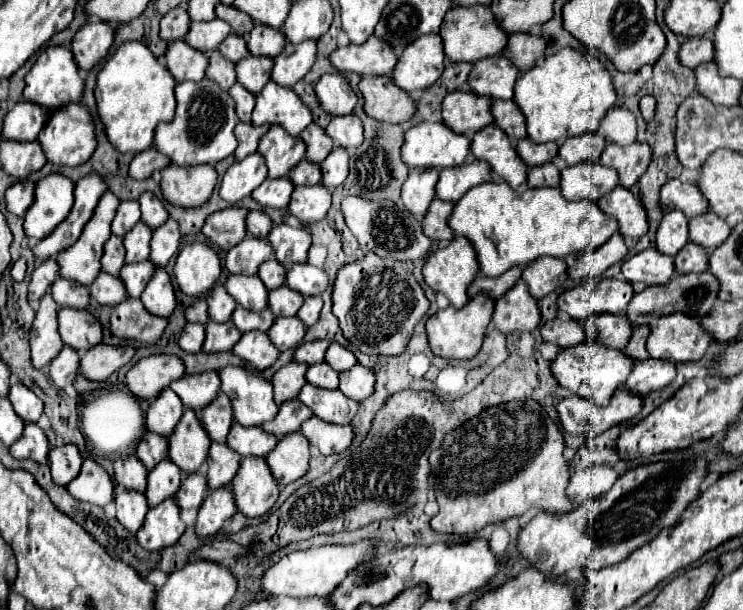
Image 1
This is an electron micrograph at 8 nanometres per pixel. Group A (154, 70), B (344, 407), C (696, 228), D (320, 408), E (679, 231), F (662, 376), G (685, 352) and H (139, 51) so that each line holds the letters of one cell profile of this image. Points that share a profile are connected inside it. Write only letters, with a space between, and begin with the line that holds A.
A H
B D
C
E
F
G

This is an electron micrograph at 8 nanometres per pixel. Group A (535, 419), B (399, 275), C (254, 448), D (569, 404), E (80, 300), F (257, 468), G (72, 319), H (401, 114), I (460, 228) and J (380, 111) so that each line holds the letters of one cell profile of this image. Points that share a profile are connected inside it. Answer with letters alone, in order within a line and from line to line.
A
B
C
D
E
F
G
H J
I

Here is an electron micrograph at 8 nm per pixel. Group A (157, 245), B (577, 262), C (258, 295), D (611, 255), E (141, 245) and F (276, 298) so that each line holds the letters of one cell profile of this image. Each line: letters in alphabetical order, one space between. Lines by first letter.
A
B D
C
E
F

